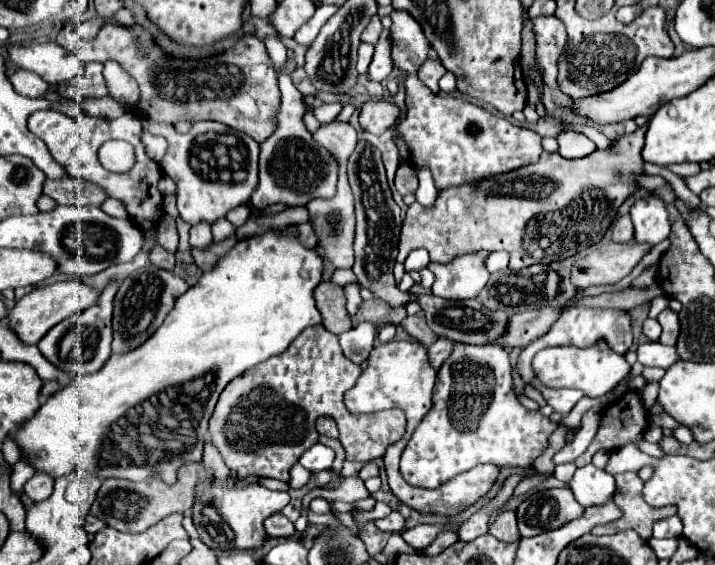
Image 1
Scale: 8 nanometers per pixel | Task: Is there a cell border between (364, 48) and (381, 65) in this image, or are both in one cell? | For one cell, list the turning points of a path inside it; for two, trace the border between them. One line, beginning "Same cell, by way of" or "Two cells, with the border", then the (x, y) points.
Two cells, with the border (366, 75), (367, 69), (369, 68), (369, 65), (371, 64), (374, 55), (374, 46)

